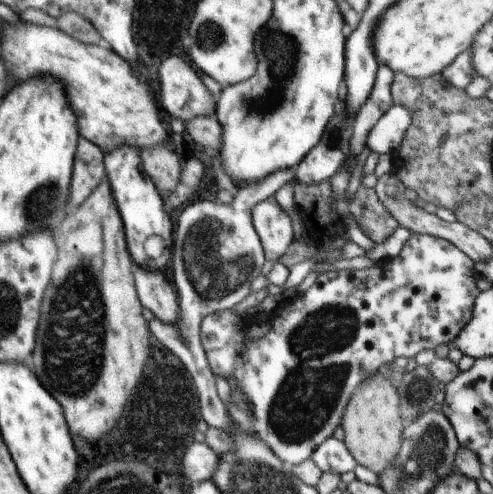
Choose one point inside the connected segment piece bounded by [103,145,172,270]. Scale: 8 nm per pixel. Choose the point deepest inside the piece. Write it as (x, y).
(140, 207)

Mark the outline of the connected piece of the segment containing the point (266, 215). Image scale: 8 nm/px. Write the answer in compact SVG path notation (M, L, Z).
M270 198L252 208L255 229L263 240L265 259L278 261L293 242L293 228L288 214Z

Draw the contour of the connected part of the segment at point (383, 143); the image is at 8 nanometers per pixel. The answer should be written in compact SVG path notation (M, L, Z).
M393 104L370 130L366 146L379 155L396 152L405 140L411 123L411 110L407 106Z

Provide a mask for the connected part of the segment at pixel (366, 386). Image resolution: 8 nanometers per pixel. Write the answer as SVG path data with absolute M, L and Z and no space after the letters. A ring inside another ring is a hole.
M379 372L366 378L351 395L341 427L344 429L343 442L354 461L376 474L382 473L395 461L406 428L401 418L397 389Z

